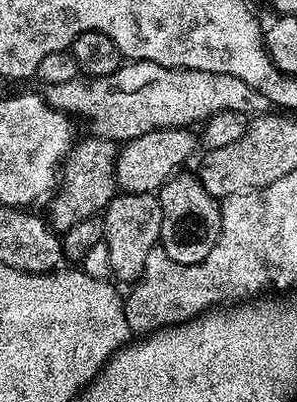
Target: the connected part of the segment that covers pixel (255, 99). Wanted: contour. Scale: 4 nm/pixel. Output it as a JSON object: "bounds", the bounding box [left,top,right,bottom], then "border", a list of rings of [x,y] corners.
{"bounds":[45,61,272,144],"border":[[[124,61],[109,76],[100,78],[88,77],[84,84],[82,77],[75,77],[63,84],[53,84],[46,87],[45,97],[54,110],[63,114],[84,118],[91,125],[90,133],[97,138],[109,138],[116,144],[122,144],[141,136],[145,132],[154,130],[168,130],[174,126],[191,128],[198,124],[206,123],[217,112],[237,112],[244,116],[258,116],[268,113],[272,109],[269,101],[257,88],[245,84],[245,80],[237,80],[237,76],[225,76],[221,72],[197,72],[196,70],[178,70],[165,68],[161,64],[152,62]]]}

